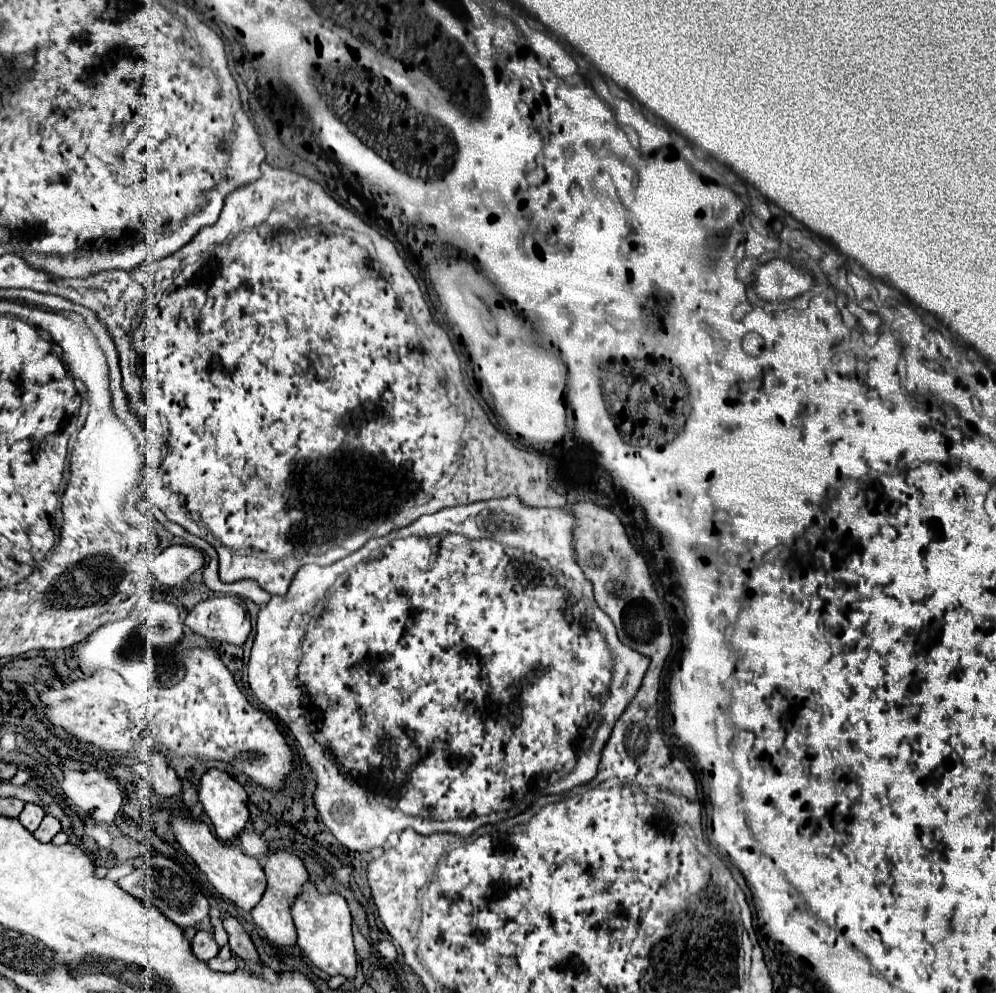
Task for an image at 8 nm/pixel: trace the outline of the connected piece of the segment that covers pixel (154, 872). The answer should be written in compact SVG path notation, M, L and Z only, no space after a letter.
M153 856L153 862L147 862L145 866L135 868L129 876L121 878L119 886L133 898L155 904L171 922L175 922L181 928L195 926L195 928L207 930L207 932L213 930L213 926L209 922L207 898L199 892L199 888L193 884L193 880L187 876L187 872L167 856Z

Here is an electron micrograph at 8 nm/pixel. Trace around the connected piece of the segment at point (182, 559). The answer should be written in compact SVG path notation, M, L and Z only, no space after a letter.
M169 546L165 548L155 560L153 560L153 574L155 578L173 588L173 586L181 586L197 568L203 566L203 556L197 548L193 546Z

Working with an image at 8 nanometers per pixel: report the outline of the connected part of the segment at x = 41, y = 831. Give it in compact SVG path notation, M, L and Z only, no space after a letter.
M45 814L41 826L33 832L41 842L51 842L51 838L61 830L61 824L57 818L53 818L51 814Z

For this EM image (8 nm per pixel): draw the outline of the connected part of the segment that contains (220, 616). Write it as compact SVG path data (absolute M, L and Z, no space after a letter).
M219 596L199 602L189 612L185 624L209 640L229 642L235 646L245 644L251 632L249 610L237 596Z

